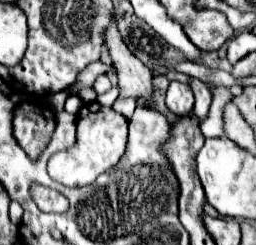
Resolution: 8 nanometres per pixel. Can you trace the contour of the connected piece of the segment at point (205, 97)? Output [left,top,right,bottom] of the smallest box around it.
[191,79,211,121]

